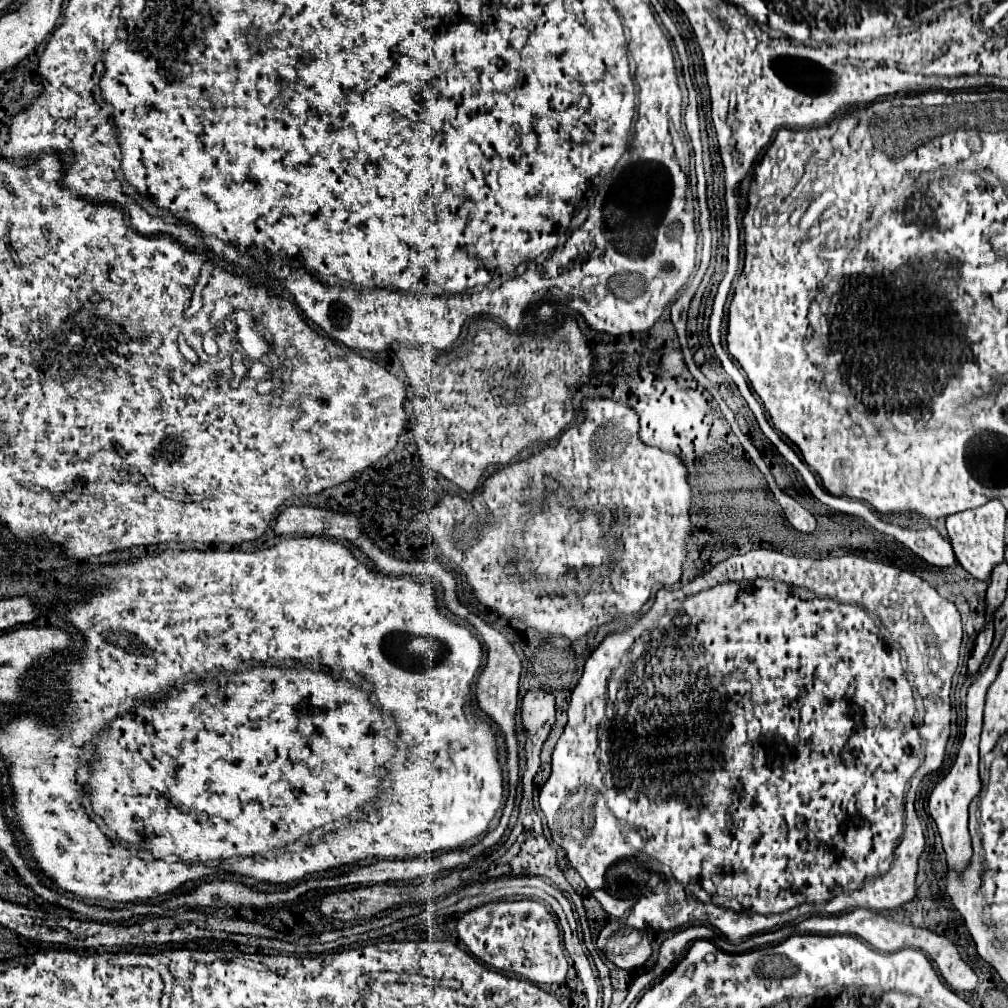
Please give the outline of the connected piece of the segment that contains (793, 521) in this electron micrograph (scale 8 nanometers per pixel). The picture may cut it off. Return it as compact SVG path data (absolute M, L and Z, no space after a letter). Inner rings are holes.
M768 475L768 483L770 483L774 497L782 505L782 511L784 511L786 519L790 521L790 525L800 533L812 533L816 529L816 519L812 517L812 513L808 513L796 499L786 495L782 489L778 489L778 485L774 483L774 479L770 475Z

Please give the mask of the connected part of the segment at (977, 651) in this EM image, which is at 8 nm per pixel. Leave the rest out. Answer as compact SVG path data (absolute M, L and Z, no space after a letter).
M986 623L986 627L982 629L982 633L980 633L978 639L976 639L972 657L970 657L970 661L968 661L968 675L974 675L974 673L980 669L980 665L984 663L984 657L988 655L990 645L992 645L992 635L994 635L992 623Z

